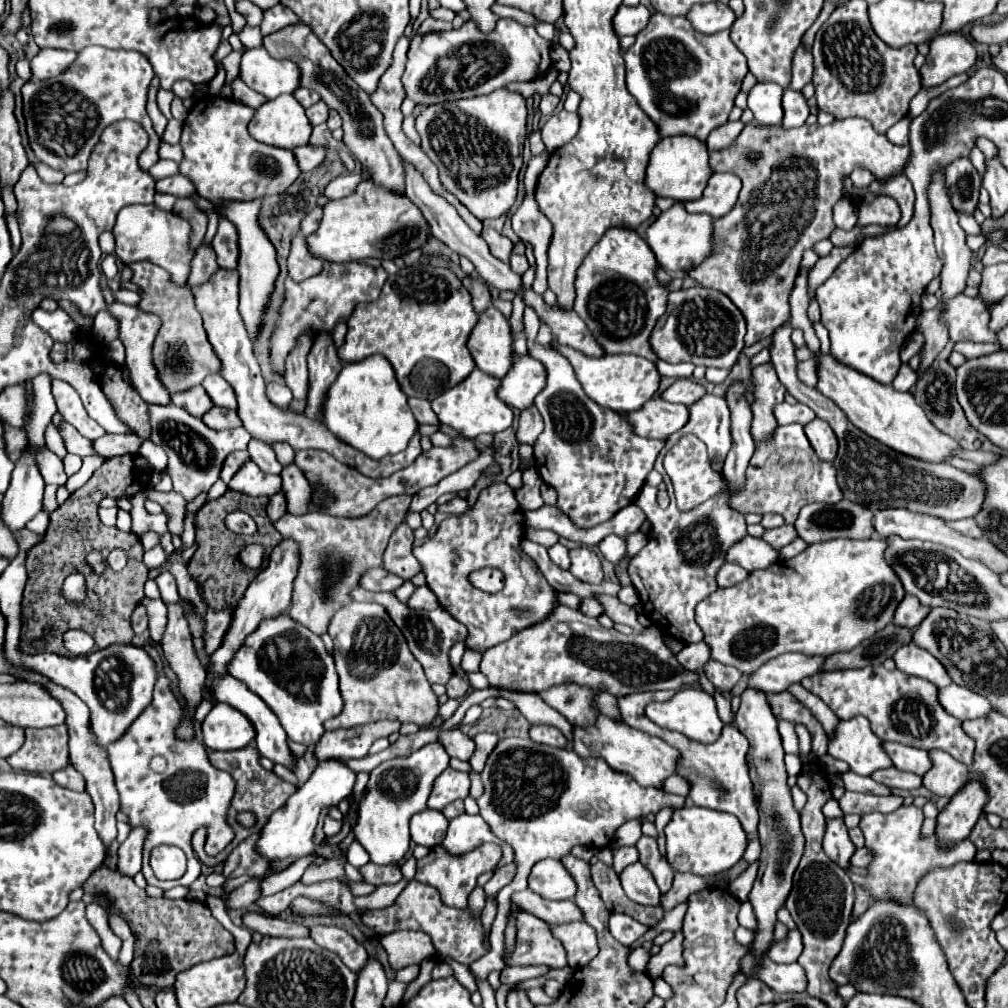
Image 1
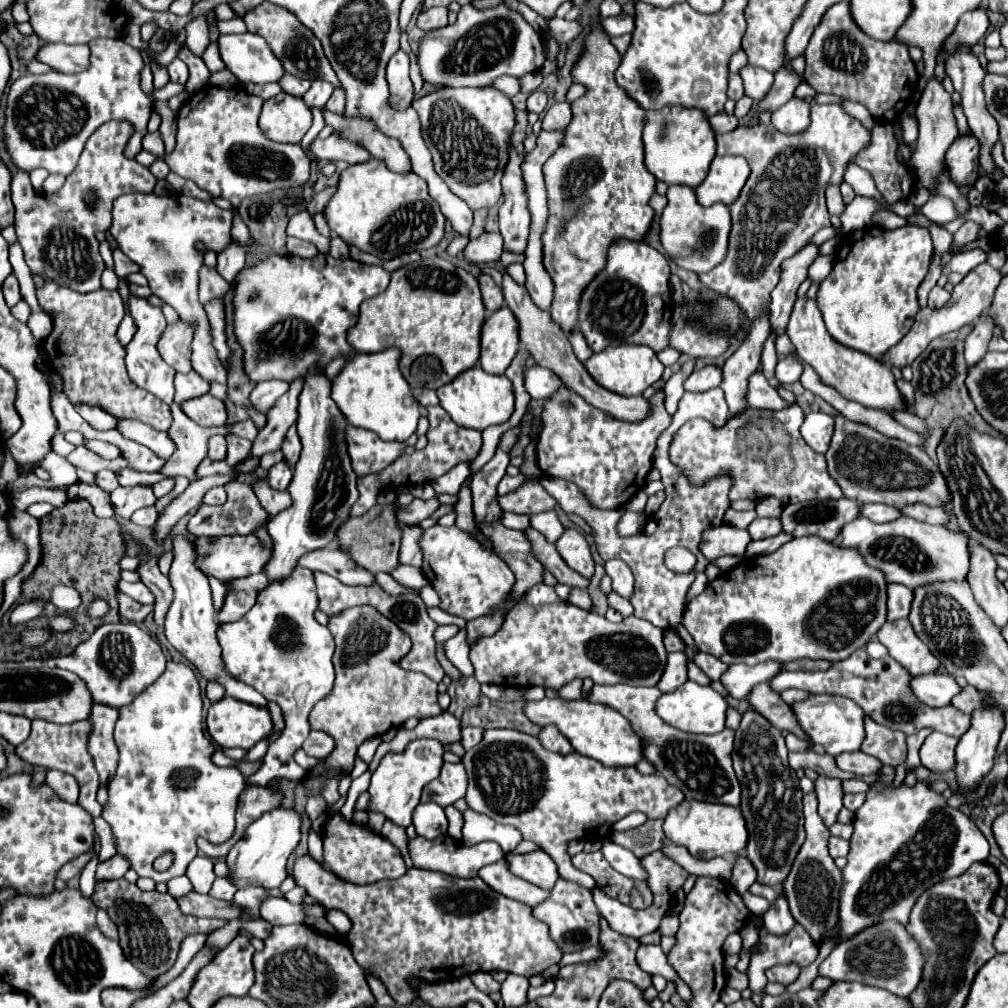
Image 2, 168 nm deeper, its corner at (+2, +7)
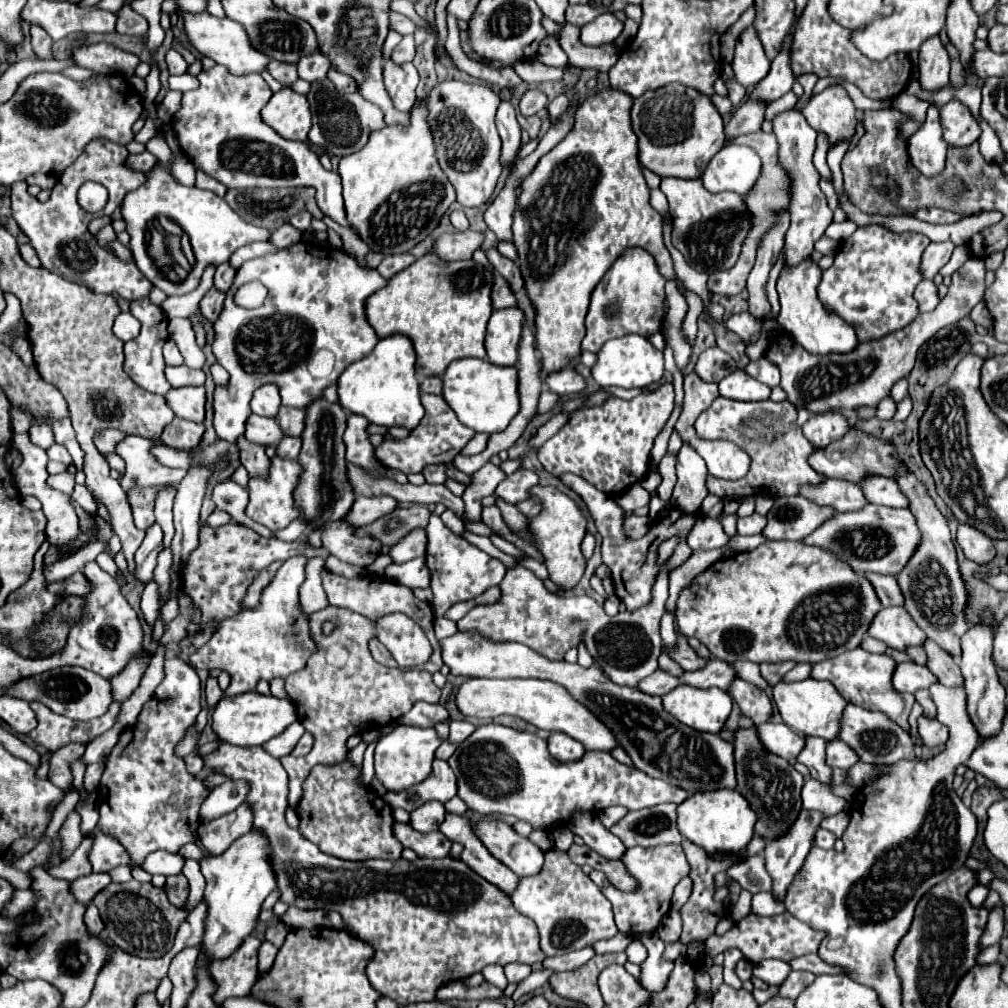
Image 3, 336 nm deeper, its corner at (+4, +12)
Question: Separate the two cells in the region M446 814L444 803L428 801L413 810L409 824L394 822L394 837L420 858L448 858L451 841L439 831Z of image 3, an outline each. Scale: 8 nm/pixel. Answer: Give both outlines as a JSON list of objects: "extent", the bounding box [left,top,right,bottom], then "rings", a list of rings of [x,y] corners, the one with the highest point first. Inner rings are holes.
[{"extent":[410,801,447,833],"rings":[[[428,801],[416,808],[411,813],[410,826],[417,832],[427,833],[440,829],[440,824],[445,820],[447,810],[444,803]]]},{"extent":[393,822,451,859],"rings":[[[394,822],[393,834],[403,849],[413,850],[420,858],[444,859],[450,857],[451,841],[441,831],[417,832],[409,824]]]}]

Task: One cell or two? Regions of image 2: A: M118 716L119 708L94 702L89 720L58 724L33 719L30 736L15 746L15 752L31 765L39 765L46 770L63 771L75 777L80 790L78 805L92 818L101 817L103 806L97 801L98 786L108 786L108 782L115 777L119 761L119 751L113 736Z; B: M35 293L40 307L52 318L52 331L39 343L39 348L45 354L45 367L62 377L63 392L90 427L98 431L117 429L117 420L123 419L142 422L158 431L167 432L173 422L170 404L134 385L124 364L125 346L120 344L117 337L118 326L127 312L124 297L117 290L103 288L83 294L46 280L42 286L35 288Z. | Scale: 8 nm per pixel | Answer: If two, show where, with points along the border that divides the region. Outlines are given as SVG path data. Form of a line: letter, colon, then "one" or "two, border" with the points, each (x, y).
A: two, border (89, 719), (92, 729), (88, 735), (87, 751), (92, 757), (99, 783)
B: two, border (76, 406), (78, 404), (96, 406), (117, 419)

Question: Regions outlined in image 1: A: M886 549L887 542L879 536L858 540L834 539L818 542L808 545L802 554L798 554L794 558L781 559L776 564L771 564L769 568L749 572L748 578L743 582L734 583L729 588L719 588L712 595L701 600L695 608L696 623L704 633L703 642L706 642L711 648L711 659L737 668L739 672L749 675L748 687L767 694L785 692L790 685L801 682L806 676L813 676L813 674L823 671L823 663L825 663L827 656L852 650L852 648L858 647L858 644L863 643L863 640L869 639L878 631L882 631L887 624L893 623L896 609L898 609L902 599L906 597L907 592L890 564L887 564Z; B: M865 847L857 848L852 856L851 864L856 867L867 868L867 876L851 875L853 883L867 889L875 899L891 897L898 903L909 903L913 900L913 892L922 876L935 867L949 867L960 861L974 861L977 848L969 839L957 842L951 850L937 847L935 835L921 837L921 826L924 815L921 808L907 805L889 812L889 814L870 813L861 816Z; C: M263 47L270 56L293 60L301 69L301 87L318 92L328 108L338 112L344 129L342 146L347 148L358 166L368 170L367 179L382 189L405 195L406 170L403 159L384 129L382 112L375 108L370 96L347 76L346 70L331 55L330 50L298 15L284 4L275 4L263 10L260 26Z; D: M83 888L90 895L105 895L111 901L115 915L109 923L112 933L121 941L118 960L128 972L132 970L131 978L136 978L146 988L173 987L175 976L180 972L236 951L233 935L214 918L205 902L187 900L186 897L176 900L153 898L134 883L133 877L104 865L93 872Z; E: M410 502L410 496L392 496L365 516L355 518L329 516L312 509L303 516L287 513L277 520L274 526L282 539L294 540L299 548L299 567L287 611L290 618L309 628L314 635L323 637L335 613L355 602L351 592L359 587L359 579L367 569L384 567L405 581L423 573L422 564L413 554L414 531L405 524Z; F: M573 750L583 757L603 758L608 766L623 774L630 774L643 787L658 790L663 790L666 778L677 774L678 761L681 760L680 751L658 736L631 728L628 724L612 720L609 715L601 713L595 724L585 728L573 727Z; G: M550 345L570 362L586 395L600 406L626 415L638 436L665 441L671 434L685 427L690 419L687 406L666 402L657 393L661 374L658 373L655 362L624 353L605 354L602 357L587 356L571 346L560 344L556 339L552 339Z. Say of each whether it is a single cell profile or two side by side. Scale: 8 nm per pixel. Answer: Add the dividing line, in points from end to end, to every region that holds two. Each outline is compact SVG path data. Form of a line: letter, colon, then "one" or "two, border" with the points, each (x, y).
A: two, border (826, 656), (786, 652), (766, 661), (748, 674)
B: two, border (864, 847), (873, 853), (867, 867)
C: two, border (301, 23), (287, 24), (263, 37)
D: two, border (115, 913), (124, 920), (134, 936), (133, 957), (127, 968)
E: two, border (404, 522), (393, 531), (388, 540), (382, 553), (383, 566)
F: one
G: two, border (656, 392), (641, 407), (624, 414)

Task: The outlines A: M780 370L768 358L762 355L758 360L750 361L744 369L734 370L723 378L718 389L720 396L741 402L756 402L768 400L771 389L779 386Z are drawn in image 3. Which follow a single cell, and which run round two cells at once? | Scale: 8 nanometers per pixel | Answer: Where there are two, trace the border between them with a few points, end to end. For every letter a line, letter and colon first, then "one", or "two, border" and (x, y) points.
A: two, border (744, 369), (750, 375), (765, 383), (770, 389)

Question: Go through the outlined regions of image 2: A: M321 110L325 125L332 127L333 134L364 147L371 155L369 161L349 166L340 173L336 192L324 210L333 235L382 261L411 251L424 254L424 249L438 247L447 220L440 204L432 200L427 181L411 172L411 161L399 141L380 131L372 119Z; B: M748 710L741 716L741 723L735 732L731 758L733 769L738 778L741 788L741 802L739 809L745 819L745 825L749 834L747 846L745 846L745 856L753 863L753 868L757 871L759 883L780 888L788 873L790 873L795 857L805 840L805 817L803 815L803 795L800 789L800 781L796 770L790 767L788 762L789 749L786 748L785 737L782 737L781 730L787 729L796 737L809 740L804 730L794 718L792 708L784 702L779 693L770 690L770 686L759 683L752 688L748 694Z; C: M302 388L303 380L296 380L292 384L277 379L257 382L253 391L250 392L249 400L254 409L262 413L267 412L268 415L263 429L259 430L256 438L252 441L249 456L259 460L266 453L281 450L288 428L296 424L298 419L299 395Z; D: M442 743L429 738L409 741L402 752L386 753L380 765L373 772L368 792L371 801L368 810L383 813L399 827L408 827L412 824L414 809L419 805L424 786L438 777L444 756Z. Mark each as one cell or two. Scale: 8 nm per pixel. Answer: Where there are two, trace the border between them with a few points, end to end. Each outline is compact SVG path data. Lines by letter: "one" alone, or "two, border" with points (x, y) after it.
A: two, border (371, 157), (379, 158), (395, 172), (410, 172)
B: two, border (748, 708), (760, 714), (775, 728), (781, 729)
C: two, border (289, 384), (288, 388), (266, 411)
D: one

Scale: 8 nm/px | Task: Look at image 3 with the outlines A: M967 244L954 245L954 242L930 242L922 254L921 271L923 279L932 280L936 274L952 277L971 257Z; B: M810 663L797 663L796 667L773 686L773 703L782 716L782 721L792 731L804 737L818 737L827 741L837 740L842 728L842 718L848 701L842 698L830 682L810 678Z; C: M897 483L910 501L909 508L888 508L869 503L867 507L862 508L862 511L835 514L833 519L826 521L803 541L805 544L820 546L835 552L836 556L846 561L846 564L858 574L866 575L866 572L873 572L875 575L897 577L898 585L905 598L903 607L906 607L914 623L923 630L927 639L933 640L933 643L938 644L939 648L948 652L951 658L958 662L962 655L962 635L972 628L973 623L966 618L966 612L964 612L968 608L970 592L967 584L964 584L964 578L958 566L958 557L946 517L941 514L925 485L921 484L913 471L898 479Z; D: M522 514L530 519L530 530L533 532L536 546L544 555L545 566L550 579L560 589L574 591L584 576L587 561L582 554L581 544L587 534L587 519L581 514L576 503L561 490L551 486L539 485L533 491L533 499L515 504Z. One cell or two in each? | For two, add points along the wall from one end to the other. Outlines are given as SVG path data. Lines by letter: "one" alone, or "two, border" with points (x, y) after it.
A: two, border (955, 245), (950, 257), (939, 271)
B: two, border (809, 677), (798, 681), (781, 682)
C: two, border (909, 508), (915, 518), (921, 535), (921, 542), (897, 576)
D: two, border (533, 497), (535, 496), (540, 500), (542, 509), (539, 514), (534, 515), (530, 519)

